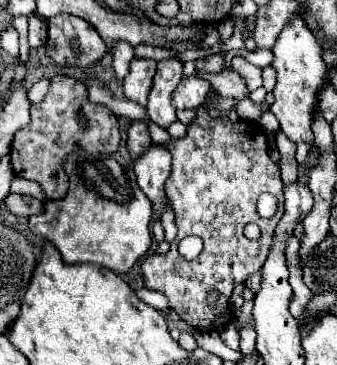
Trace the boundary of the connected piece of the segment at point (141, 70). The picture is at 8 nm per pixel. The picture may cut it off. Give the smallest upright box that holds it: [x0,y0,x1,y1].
[124,58,156,106]

